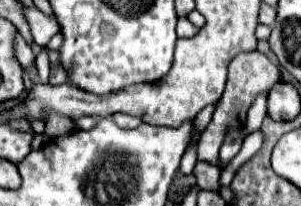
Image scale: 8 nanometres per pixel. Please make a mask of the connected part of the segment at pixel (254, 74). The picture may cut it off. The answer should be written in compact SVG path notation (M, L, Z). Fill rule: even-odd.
M251 51L251 53L243 53L243 55L237 55L231 65L229 65L229 77L227 77L227 87L215 107L215 113L213 113L213 119L211 123L207 125L207 129L203 131L201 139L199 139L199 145L197 145L197 157L203 159L203 161L209 161L209 163L217 163L217 157L219 157L219 147L223 145L225 141L225 135L229 129L241 129L245 125L245 119L247 119L247 111L249 107L253 105L253 101L257 99L257 95L261 93L269 93L271 87L281 79L281 69L269 61L267 55L259 53L259 51Z

